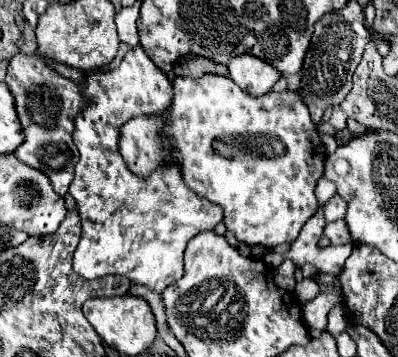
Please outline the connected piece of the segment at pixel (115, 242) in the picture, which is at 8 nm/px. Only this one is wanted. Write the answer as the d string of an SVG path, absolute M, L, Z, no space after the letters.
M141 45L127 52L115 70L89 72L81 92L93 102L77 116L73 132L81 158L75 168L71 196L77 200L83 226L73 270L85 280L109 274L127 276L133 284L161 294L183 276L183 254L189 240L201 232L215 230L223 220L223 208L191 192L183 184L177 166L153 172L155 176L147 180L133 176L125 168L117 152L119 126L133 116L161 114L173 98L167 74L153 64Z

